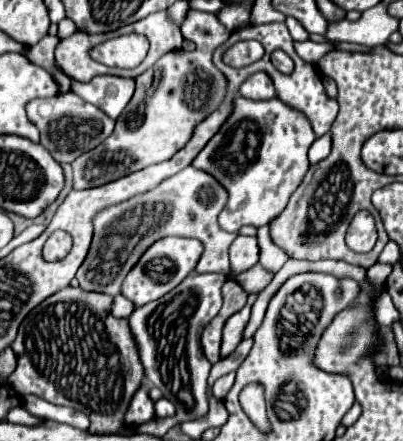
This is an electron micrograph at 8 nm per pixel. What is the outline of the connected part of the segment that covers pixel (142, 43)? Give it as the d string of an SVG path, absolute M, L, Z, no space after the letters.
M121 35L95 45L89 51L89 55L95 61L109 67L133 69L145 59L147 49L149 49L149 43L145 35Z

